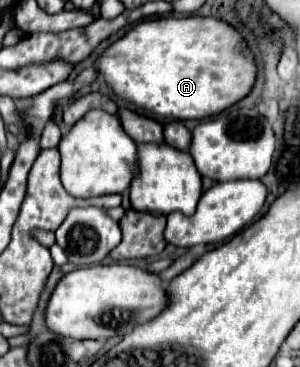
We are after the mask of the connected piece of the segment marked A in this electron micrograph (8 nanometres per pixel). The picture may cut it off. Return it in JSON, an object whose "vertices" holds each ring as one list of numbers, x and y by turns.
{"vertices":[[161,17,137,23,121,39,117,39,99,57,99,73,115,95,145,111,153,111,167,119,207,119,239,103,251,93,257,79,257,63,241,33,229,23,215,17]]}

